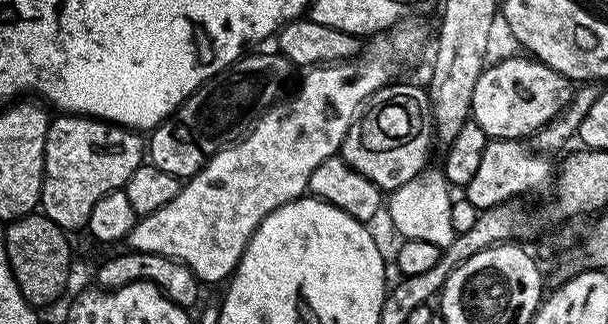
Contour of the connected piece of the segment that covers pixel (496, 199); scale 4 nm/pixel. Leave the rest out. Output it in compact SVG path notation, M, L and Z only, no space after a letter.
M491 139L481 156L481 166L473 181L465 188L465 197L480 209L499 206L518 200L518 195L527 195L530 191L543 191L553 183L552 160L546 155L538 155L526 142L518 139Z

